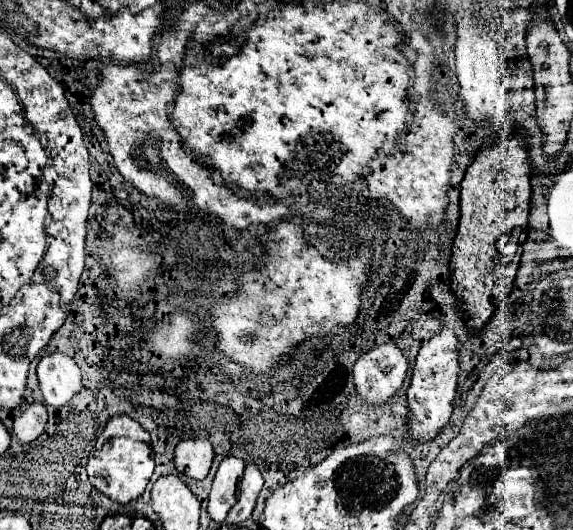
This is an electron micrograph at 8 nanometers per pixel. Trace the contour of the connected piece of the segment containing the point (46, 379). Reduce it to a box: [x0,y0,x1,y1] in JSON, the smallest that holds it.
[37,354,81,406]

